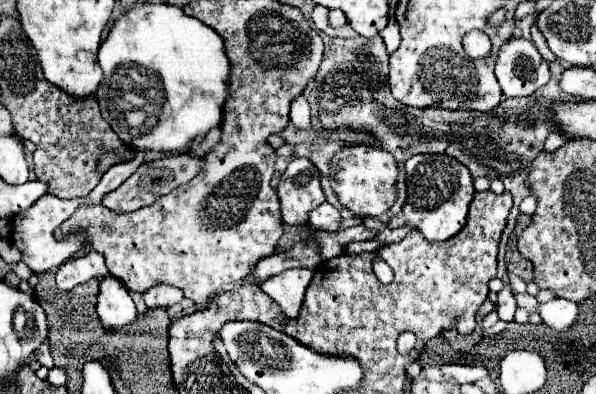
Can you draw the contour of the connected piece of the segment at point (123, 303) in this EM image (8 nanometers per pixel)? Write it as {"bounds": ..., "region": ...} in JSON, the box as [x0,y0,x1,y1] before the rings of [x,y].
{"bounds":[97,277,139,333],"region":[[[105,277],[99,285],[97,295],[97,315],[103,323],[105,333],[113,333],[119,327],[133,323],[139,317],[139,311],[123,285],[117,277]]]}

